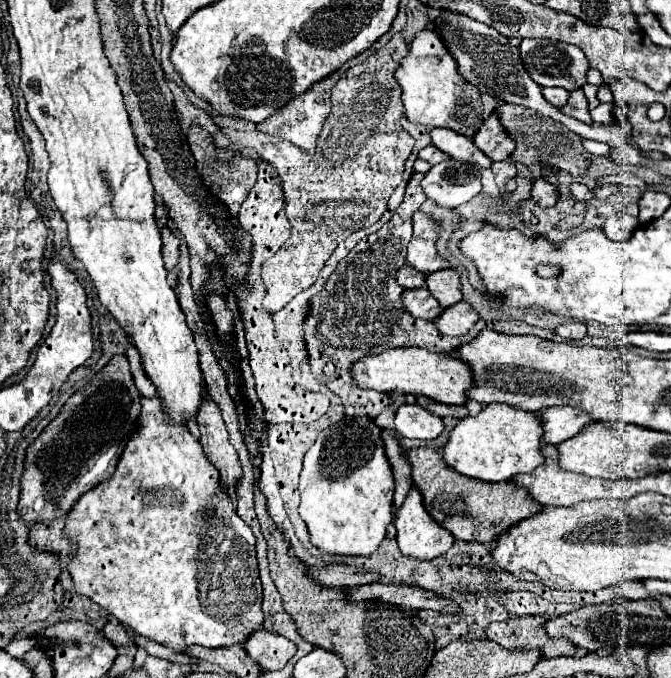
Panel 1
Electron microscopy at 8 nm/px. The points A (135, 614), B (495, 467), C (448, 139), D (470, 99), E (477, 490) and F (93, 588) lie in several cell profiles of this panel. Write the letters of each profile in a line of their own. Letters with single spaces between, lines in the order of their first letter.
A F
B
C
D
E

